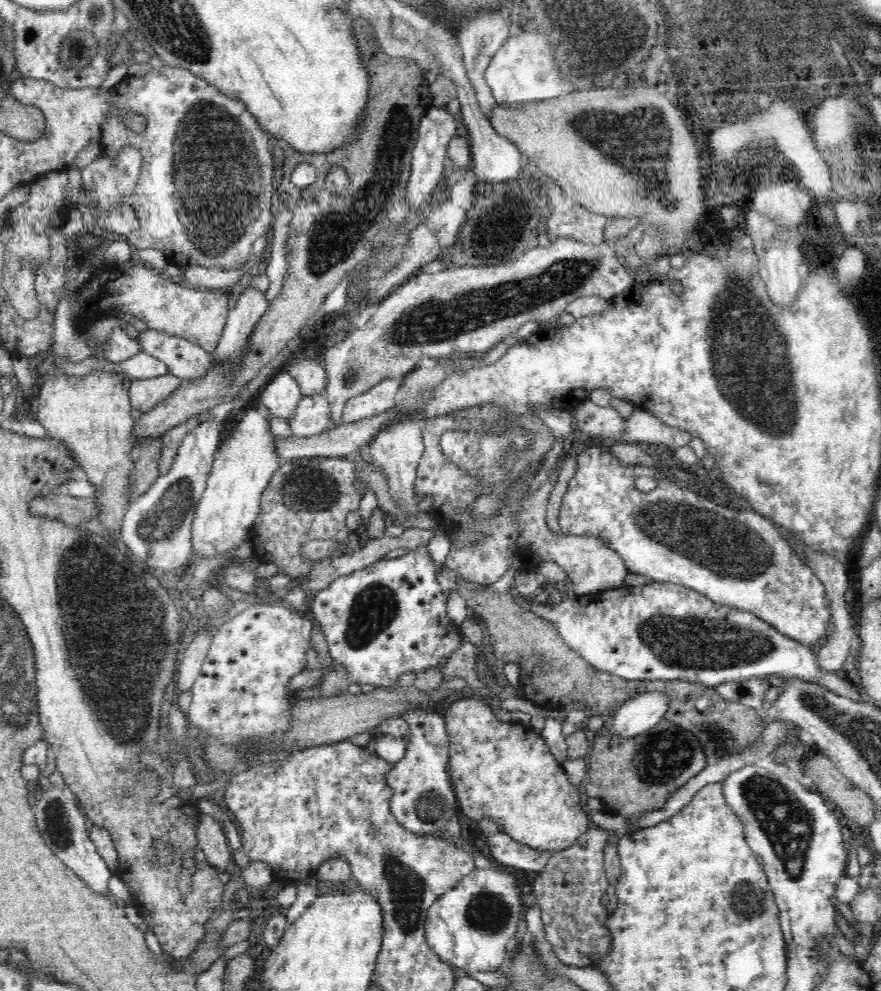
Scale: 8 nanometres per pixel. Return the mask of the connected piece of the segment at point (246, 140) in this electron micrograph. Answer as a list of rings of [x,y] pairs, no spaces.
[[[166,65],[159,69],[152,69],[149,73],[143,77],[130,77],[127,76],[119,85],[113,88],[112,103],[116,107],[120,107],[122,111],[132,111],[137,114],[144,115],[148,119],[148,128],[144,134],[137,134],[128,130],[127,126],[121,118],[110,118],[106,124],[104,124],[104,130],[102,130],[101,149],[106,152],[106,155],[114,159],[124,148],[124,146],[135,146],[142,153],[144,164],[140,172],[135,192],[130,196],[124,198],[123,203],[131,206],[138,217],[138,228],[132,233],[126,235],[123,239],[129,244],[134,244],[137,249],[153,248],[164,253],[168,263],[177,264],[180,268],[191,266],[203,266],[206,268],[218,268],[228,271],[237,271],[242,269],[245,264],[250,263],[252,256],[251,251],[253,244],[256,240],[262,238],[271,230],[272,225],[272,206],[270,206],[270,200],[272,200],[272,182],[274,182],[274,160],[272,160],[272,152],[270,152],[270,146],[268,145],[268,138],[266,138],[266,132],[260,123],[258,118],[254,118],[246,108],[244,104],[238,99],[230,98],[226,94],[220,92],[218,88],[212,87],[212,84],[208,84],[203,78],[196,76],[193,72],[180,67],[171,67]]]

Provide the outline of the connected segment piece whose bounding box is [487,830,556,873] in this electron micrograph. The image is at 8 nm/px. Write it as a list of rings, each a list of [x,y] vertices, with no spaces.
[[[498,831],[487,838],[490,852],[500,867],[505,869],[522,869],[530,872],[542,872],[550,858],[554,856],[551,850],[538,850]]]

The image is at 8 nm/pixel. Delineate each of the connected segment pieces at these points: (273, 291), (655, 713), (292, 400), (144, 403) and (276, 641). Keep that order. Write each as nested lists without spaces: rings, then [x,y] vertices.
[[[291,226],[274,228],[274,236],[271,247],[271,260],[265,267],[266,276],[270,281],[268,290],[266,290],[266,299],[271,301],[283,291],[285,279],[288,275],[289,260],[286,256],[287,242]]]
[[[658,692],[639,694],[629,698],[612,716],[609,728],[610,736],[628,740],[644,734],[656,727],[668,711],[668,698]]]
[[[281,369],[258,392],[258,401],[269,409],[269,412],[282,416],[284,420],[294,414],[296,402],[302,398],[300,385],[285,370]]]
[[[170,373],[155,378],[131,380],[128,384],[130,406],[141,413],[148,412],[170,396],[180,384],[180,378]]]
[[[270,604],[252,606],[252,608],[244,610],[244,612],[222,625],[219,628],[220,630],[212,638],[211,646],[204,660],[204,664],[201,666],[200,674],[191,688],[192,703],[190,705],[190,718],[188,720],[189,726],[199,731],[204,730],[204,732],[219,738],[220,742],[229,742],[229,744],[236,744],[236,742],[242,742],[242,740],[251,740],[251,742],[254,742],[258,738],[266,740],[268,734],[271,738],[276,738],[278,734],[282,736],[284,734],[284,728],[291,726],[291,704],[294,702],[290,699],[290,692],[286,692],[286,684],[290,682],[293,676],[304,670],[306,652],[312,647],[310,635],[315,632],[315,628],[312,625],[310,620],[302,618],[300,612],[292,610],[287,605],[270,606]]]

